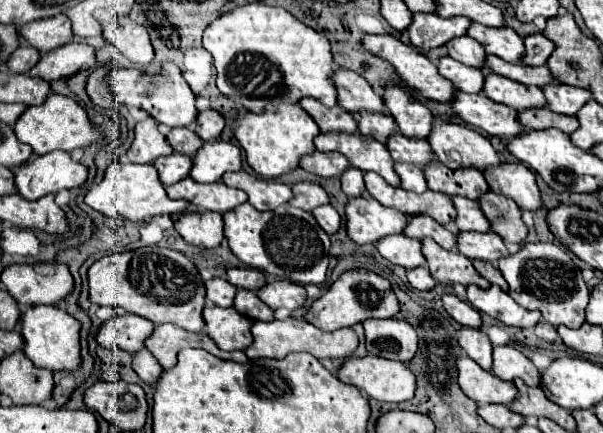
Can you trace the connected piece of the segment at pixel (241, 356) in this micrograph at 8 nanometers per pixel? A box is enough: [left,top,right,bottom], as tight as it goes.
[146,324,248,368]

